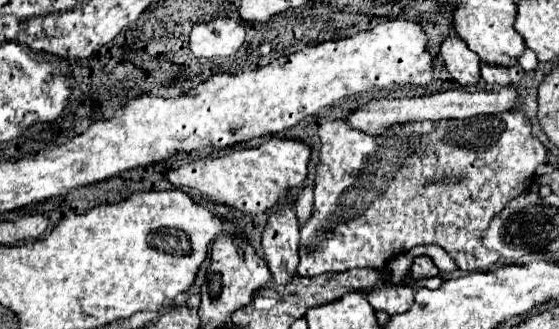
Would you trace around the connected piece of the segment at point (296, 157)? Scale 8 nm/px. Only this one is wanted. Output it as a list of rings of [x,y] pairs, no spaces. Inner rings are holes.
[[[270,139],[254,149],[230,151],[226,155],[196,159],[180,169],[168,171],[166,179],[174,187],[190,187],[200,191],[202,195],[208,195],[216,203],[226,203],[242,213],[258,215],[278,205],[290,189],[302,187],[304,179],[308,177],[310,153],[312,149],[302,141]]]

